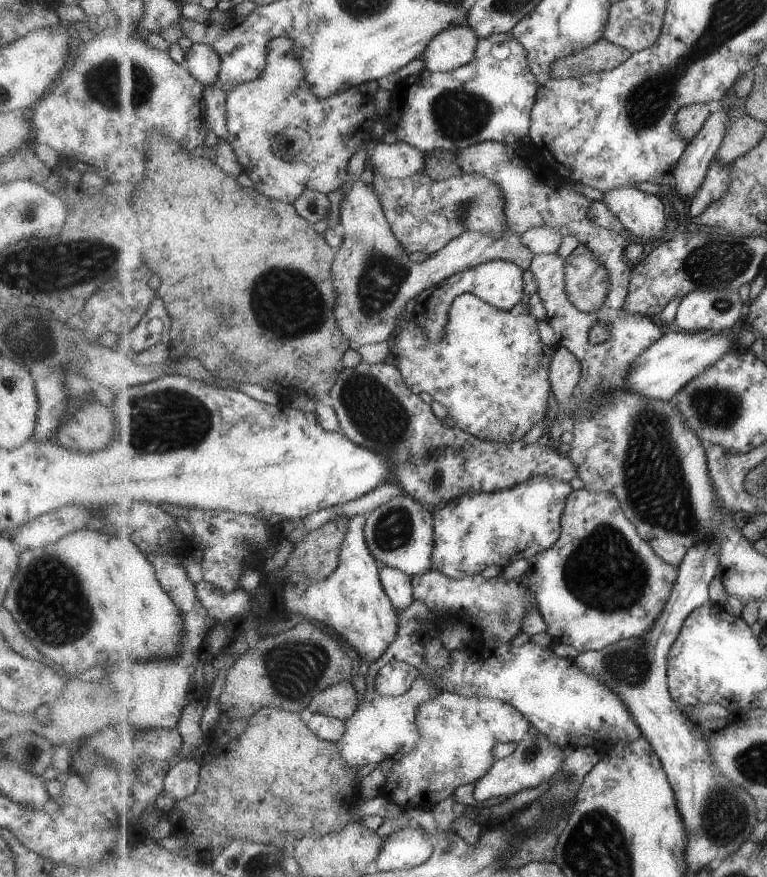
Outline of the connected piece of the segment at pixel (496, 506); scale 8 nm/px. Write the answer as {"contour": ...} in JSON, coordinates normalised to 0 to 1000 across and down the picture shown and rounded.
{"contour":[[[699,543],[671,556],[644,562],[608,562],[587,574],[565,582],[567,626],[563,648],[592,660],[623,656],[638,645],[657,649],[675,639],[690,639],[703,629],[717,626],[729,616],[733,588],[747,556],[741,550],[718,544]]]}

